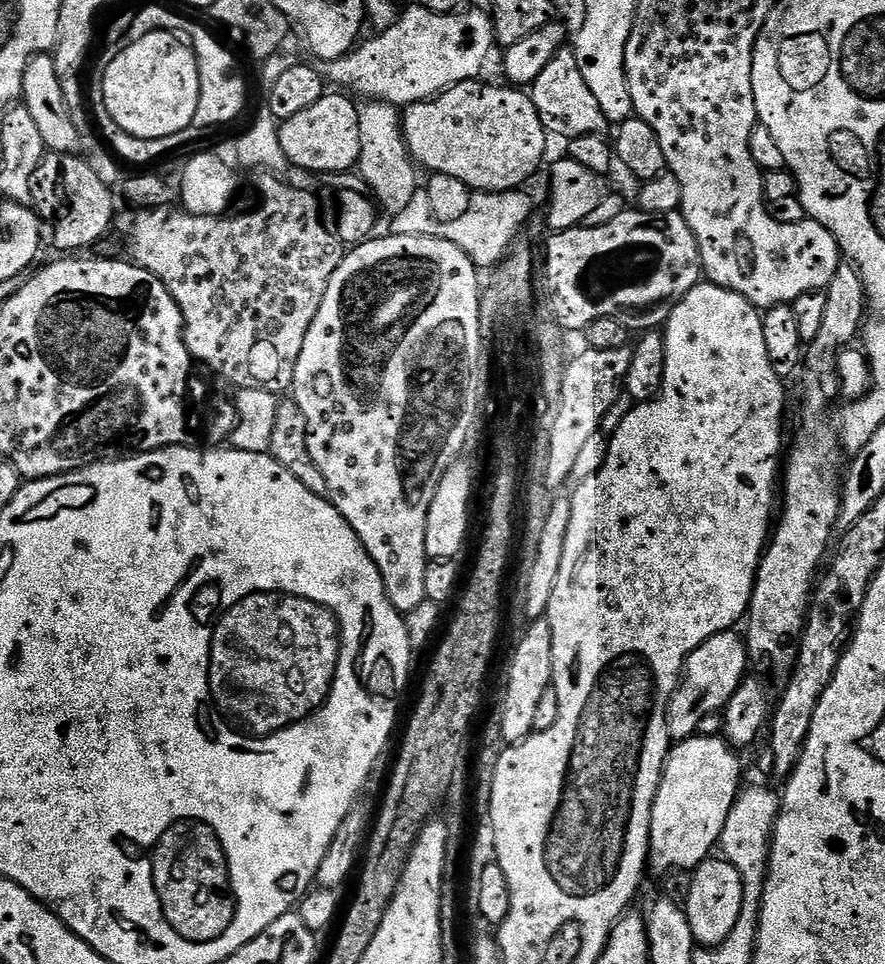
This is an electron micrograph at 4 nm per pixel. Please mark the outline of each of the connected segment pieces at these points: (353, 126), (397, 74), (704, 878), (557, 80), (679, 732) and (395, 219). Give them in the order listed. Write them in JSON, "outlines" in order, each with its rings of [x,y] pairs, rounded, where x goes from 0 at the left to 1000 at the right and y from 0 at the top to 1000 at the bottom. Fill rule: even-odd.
{"outlines":[[[[368,98],[359,106],[355,106],[355,110],[341,114],[341,118],[332,118],[315,130],[316,150],[331,175],[345,174],[348,178],[389,178],[403,169],[407,113],[403,105],[398,104]]],[[[462,6],[458,12],[455,9],[449,16],[446,24],[428,35],[421,36],[421,41],[412,40],[405,52],[374,63],[376,85],[385,87],[389,91],[399,91],[403,95],[401,96],[403,101],[411,100],[409,102],[415,102],[417,105],[460,110],[489,103],[503,95],[505,91],[512,91],[514,87],[539,82],[544,78],[541,75],[546,73],[547,65],[551,62],[551,57],[555,56],[556,50],[558,51],[558,34],[556,19],[550,11],[532,11],[512,15],[487,12],[469,6]]],[[[801,890],[786,897],[782,905],[780,927],[772,935],[771,941],[777,950],[780,965],[784,969],[788,980],[808,983],[823,972],[825,965],[829,965],[834,956],[840,930],[841,910],[824,892]]],[[[645,49],[634,50],[631,56],[626,56],[626,60],[621,60],[617,73],[612,73],[612,77],[608,77],[608,81],[599,89],[599,99],[608,114],[608,122],[615,128],[616,137],[625,142],[645,143],[658,139],[681,138],[682,132],[688,132],[689,128],[681,118],[680,110],[658,81]]],[[[824,654],[798,662],[798,666],[788,670],[773,686],[768,711],[755,729],[755,762],[760,769],[767,770],[788,762],[789,749],[803,739],[818,735],[829,716],[834,716],[847,693],[842,661],[834,657]]],[[[537,198],[525,222],[513,230],[504,231],[492,226],[482,206],[470,199],[453,220],[440,225],[438,241],[442,245],[486,245],[508,250],[537,272],[539,279],[551,280],[559,277],[571,267],[577,247],[593,232],[600,219],[600,210],[589,198]]]]}

